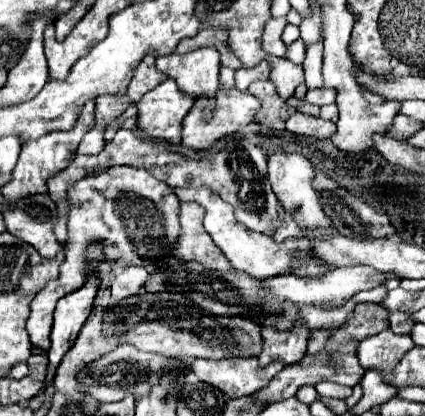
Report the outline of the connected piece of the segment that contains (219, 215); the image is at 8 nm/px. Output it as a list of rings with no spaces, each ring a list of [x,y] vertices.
[[[174,188],[174,194],[176,194],[176,198],[180,202],[196,202],[206,210],[206,214],[204,214],[204,230],[212,236],[214,244],[226,254],[226,258],[232,262],[234,268],[244,270],[244,272],[248,272],[250,276],[254,276],[258,280],[266,280],[266,278],[274,278],[274,276],[280,276],[280,274],[288,274],[290,268],[294,268],[298,264],[292,254],[298,252],[298,250],[304,250],[304,252],[312,250],[312,244],[306,238],[302,238],[302,240],[290,238],[290,240],[284,240],[284,242],[278,244],[268,236],[264,238],[262,234],[244,228],[242,224],[236,222],[232,204],[224,202],[212,190],[206,190],[206,188]]]

